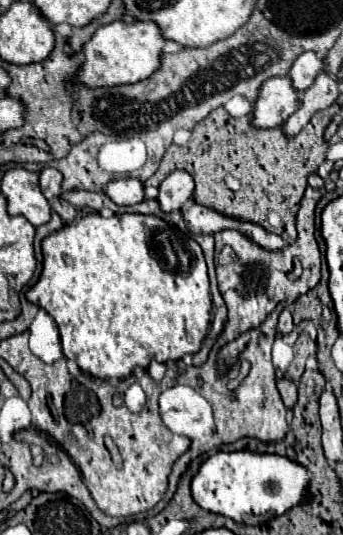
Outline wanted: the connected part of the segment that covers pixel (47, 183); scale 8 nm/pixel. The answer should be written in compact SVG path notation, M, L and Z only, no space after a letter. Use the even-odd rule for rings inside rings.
M45 167L41 171L41 191L47 199L55 199L59 197L63 191L61 191L61 183L63 183L63 175L53 169L53 167Z

